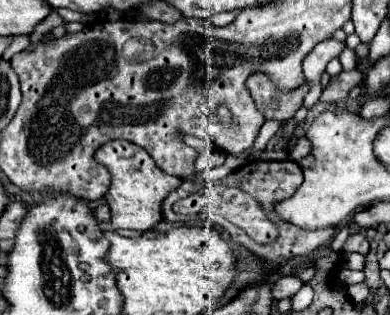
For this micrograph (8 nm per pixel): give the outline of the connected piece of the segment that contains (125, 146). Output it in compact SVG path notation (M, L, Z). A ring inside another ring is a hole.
M111 140L103 144L95 150L95 160L111 172L111 186L107 190L107 196L103 196L105 204L111 208L111 220L99 222L101 232L119 228L133 228L139 232L151 230L161 220L163 198L183 182L181 178L165 174L161 168L157 168L157 164L143 148L127 140Z

